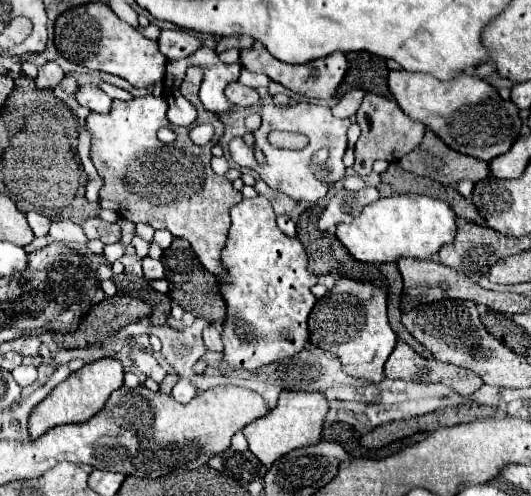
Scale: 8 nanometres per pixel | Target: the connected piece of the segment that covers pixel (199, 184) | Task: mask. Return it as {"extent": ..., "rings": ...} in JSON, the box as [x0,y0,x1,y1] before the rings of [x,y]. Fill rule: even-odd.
{"extent":[86,67,242,281],"rings":[[[190,67],[186,71],[186,79],[182,83],[182,93],[188,101],[192,101],[192,105],[198,109],[198,119],[192,123],[194,125],[202,125],[202,123],[210,123],[214,125],[214,137],[210,143],[198,147],[190,141],[188,133],[192,127],[176,127],[178,139],[174,143],[162,143],[156,137],[156,131],[160,127],[172,127],[166,121],[166,101],[164,97],[154,97],[154,95],[146,95],[146,97],[136,97],[132,101],[120,101],[114,99],[112,101],[112,109],[108,113],[90,113],[86,117],[86,129],[92,137],[92,145],[90,145],[90,159],[94,163],[94,167],[98,169],[100,177],[104,179],[104,185],[100,187],[100,199],[110,199],[116,201],[120,205],[118,213],[120,217],[132,221],[132,223],[150,223],[154,229],[168,229],[174,237],[182,237],[186,241],[190,241],[194,253],[198,255],[200,263],[218,279],[224,281],[226,271],[224,265],[220,261],[220,253],[224,249],[226,237],[228,237],[228,229],[230,229],[230,209],[242,201],[242,193],[234,191],[232,183],[224,177],[224,175],[216,175],[210,167],[210,159],[212,153],[210,149],[218,143],[218,139],[222,137],[222,123],[214,113],[208,113],[200,99],[198,99],[198,89],[202,83],[202,69],[200,67]]]}

